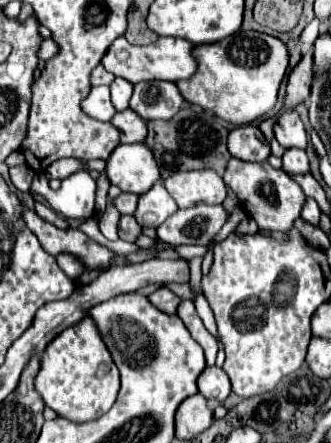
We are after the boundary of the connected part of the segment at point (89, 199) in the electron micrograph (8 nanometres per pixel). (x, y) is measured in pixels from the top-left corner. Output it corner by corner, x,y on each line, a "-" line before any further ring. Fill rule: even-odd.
84,171
66,177
58,191
52,191
48,187
44,173
36,175
32,191
46,197
50,207
66,219
90,219
94,215
96,181

